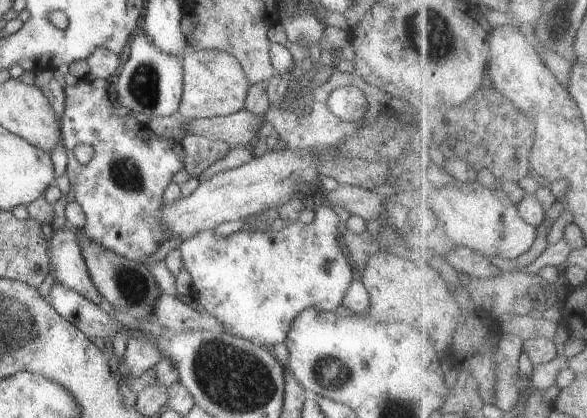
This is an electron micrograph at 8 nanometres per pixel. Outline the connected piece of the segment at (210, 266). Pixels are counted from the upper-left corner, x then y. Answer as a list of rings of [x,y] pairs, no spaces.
[[[319,202],[318,209],[314,212],[314,220],[310,225],[303,224],[300,220],[297,220],[293,223],[285,225],[279,231],[274,229],[244,229],[227,236],[218,236],[215,234],[214,229],[207,229],[194,234],[192,237],[183,240],[183,242],[178,246],[179,252],[181,252],[182,260],[184,261],[184,267],[187,269],[187,272],[192,278],[193,297],[196,300],[200,300],[206,312],[211,316],[216,317],[216,319],[224,326],[225,332],[229,334],[233,334],[236,337],[248,340],[249,342],[261,345],[262,347],[268,347],[270,349],[280,342],[285,342],[293,319],[301,311],[313,306],[322,311],[335,313],[337,308],[342,305],[342,300],[345,296],[346,290],[354,280],[352,270],[354,265],[352,264],[352,261],[345,256],[344,250],[340,244],[339,221],[340,219],[337,216],[337,213],[333,211],[329,204]]]

